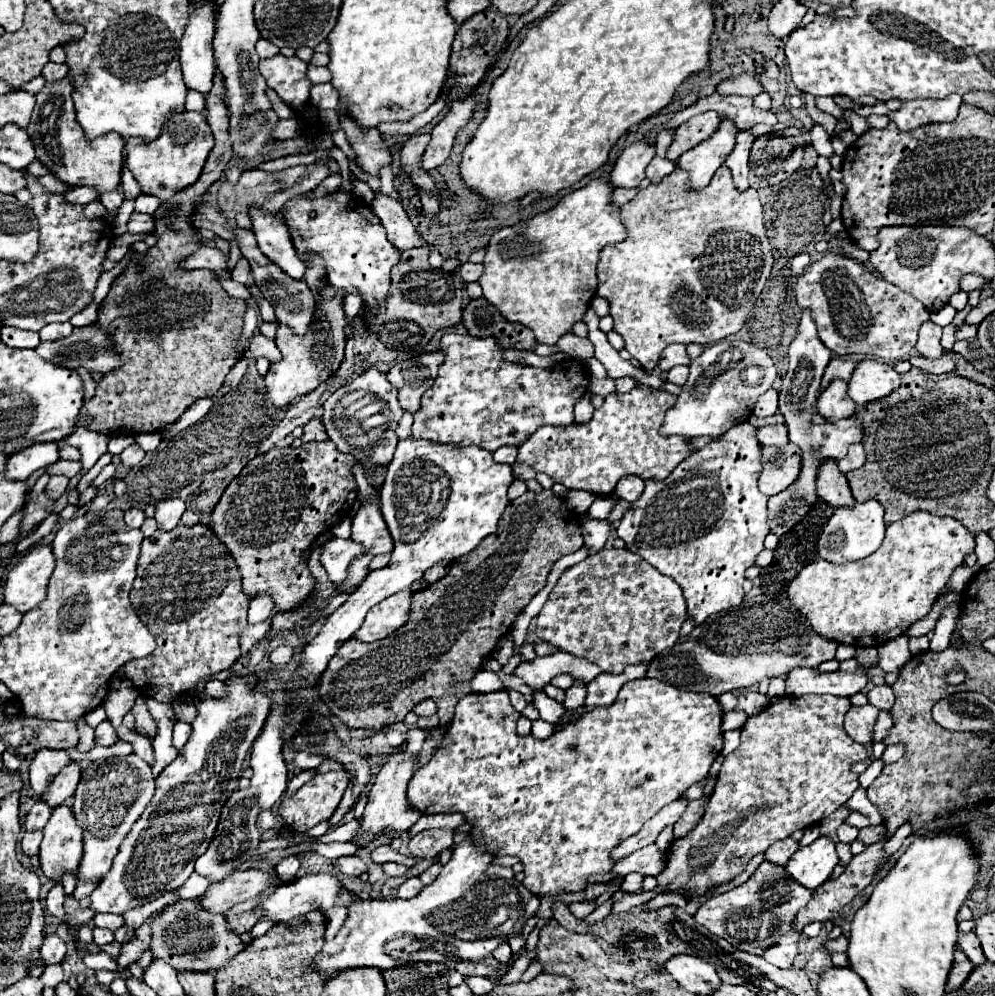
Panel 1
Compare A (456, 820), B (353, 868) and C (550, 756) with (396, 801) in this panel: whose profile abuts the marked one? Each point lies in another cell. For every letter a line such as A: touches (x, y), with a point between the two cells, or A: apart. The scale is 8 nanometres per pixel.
A: touches (412, 824)
B: apart
C: touches (405, 797)

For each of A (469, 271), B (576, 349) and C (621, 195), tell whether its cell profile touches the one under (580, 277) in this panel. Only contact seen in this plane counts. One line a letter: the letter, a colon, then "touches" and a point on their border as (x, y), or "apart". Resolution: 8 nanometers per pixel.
A: touches (480, 272)
B: touches (561, 335)
C: touches (611, 201)

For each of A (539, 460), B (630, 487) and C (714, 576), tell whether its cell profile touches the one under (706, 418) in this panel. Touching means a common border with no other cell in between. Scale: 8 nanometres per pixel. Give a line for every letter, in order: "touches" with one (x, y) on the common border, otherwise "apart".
A: touches (662, 422)
B: apart
C: touches (730, 428)

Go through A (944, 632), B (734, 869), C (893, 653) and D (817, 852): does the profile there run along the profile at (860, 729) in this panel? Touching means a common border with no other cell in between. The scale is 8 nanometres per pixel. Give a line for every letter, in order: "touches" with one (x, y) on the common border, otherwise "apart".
A: apart
B: touches (847, 732)
C: apart
D: apart

